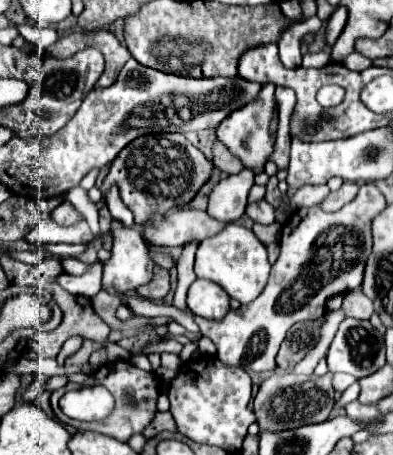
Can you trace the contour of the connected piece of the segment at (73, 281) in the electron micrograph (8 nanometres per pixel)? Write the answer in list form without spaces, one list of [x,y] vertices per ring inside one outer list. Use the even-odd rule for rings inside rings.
[[[94,262],[82,276],[62,274],[58,278],[58,284],[70,294],[92,298],[94,294],[100,292],[100,280],[102,280],[102,262]]]

